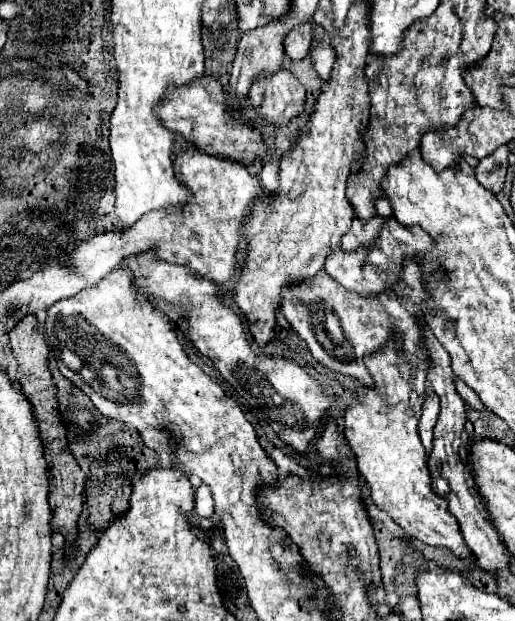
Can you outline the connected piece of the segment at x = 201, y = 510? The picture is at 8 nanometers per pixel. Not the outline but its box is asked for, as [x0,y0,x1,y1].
[195,484,214,518]

